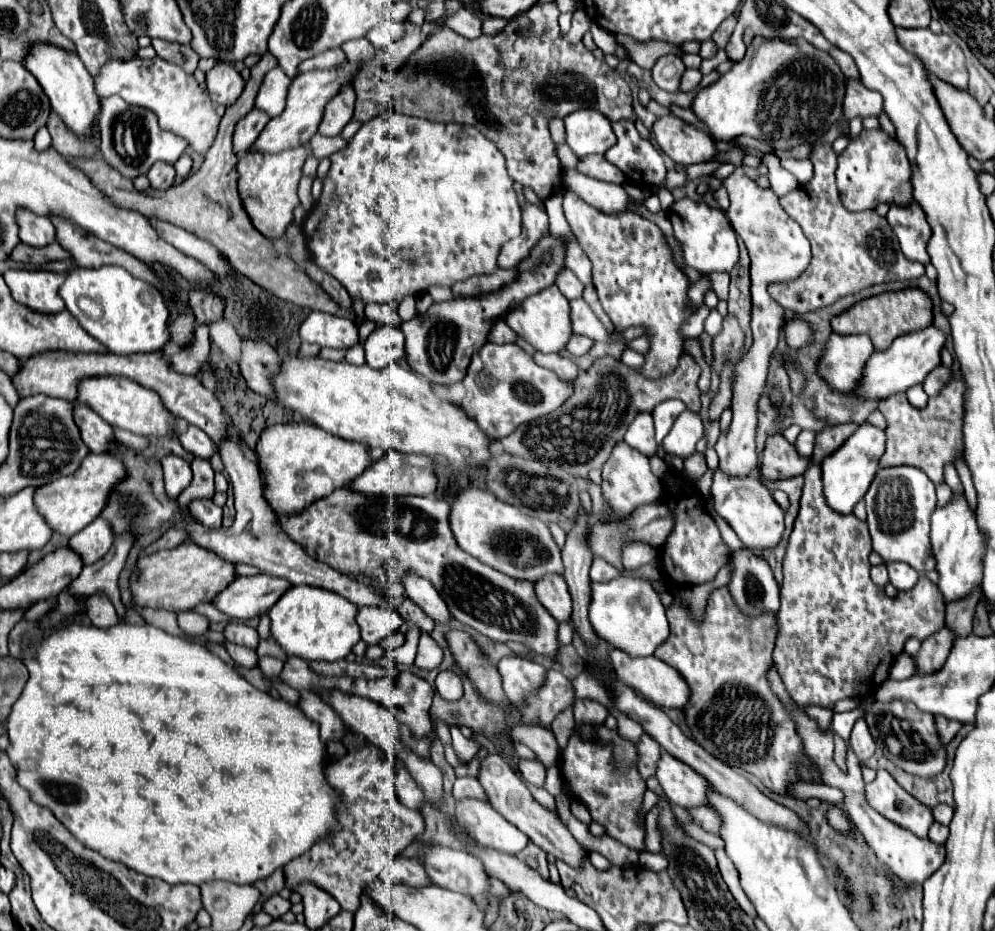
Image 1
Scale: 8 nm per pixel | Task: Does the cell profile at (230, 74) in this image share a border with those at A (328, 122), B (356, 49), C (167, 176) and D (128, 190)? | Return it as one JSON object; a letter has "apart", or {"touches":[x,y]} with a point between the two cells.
{"A":"apart","B":"apart","C":"apart","D":{"touches":[238,96]}}

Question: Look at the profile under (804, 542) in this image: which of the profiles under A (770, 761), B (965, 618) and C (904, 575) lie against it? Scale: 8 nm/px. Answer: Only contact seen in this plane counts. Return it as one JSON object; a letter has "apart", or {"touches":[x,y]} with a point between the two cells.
{"A":{"touches":[775,637]},"B":{"touches":[945,614]},"C":{"touches":[912,586]}}

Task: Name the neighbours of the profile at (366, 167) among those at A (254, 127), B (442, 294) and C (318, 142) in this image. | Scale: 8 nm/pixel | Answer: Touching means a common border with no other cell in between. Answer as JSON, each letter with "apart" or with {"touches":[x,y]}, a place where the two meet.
{"A":"apart","B":{"touches":[438,285]},"C":{"touches":[338,149]}}

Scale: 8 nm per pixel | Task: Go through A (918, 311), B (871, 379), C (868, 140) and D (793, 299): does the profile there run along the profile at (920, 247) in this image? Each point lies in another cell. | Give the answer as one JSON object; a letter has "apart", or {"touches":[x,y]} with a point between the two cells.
{"A":"apart","B":"apart","C":{"touches":[902,205]},"D":{"touches":[899,244]}}

